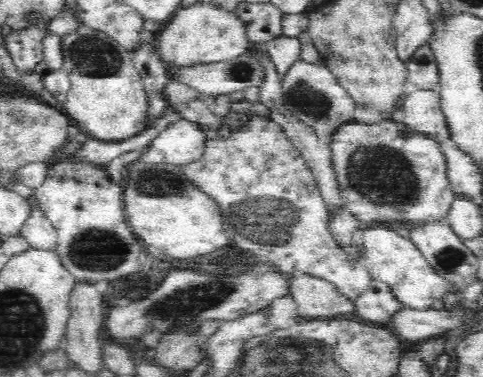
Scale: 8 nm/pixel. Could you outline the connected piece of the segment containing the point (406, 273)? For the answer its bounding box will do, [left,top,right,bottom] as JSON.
[360,223,451,311]

